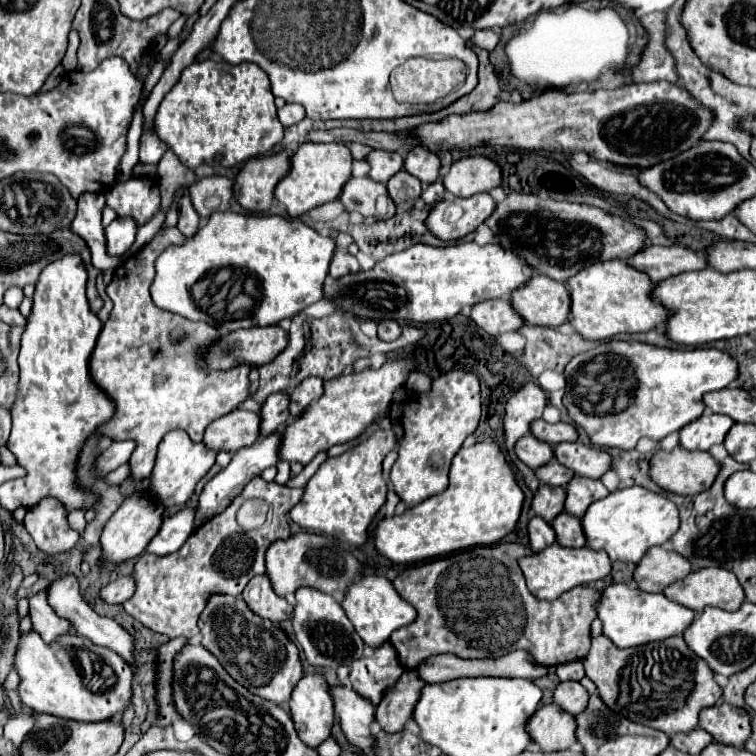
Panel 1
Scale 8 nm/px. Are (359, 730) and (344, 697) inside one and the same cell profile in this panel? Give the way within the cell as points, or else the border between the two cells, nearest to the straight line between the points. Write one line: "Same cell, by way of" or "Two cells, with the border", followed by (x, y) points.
Same cell, by way of (349, 714)

